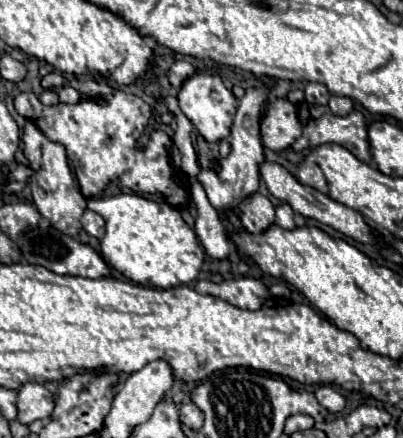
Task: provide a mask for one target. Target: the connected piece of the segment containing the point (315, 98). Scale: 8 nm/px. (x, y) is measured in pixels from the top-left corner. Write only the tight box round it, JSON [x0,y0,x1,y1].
[306,84,330,104]

